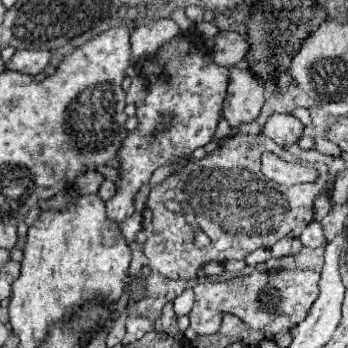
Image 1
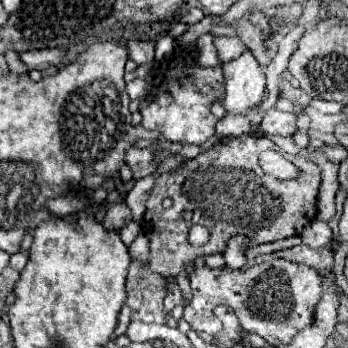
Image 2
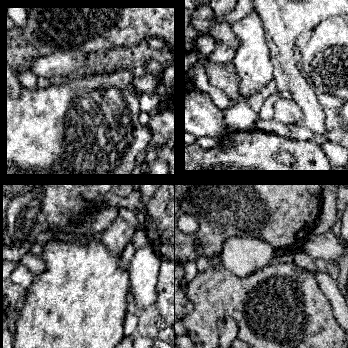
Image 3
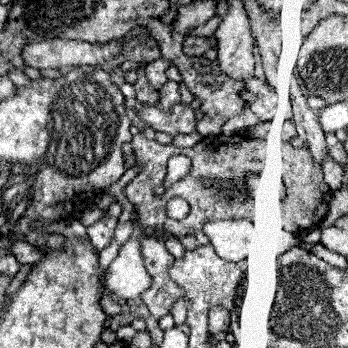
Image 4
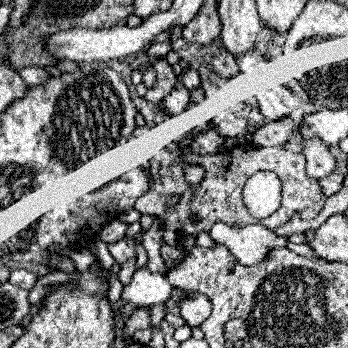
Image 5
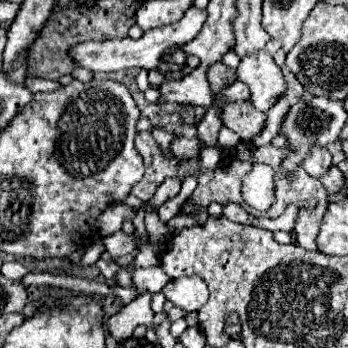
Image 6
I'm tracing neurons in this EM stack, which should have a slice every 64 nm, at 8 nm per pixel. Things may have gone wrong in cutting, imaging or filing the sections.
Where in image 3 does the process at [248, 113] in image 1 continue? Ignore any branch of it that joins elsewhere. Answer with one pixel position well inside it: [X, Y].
[253, 62]

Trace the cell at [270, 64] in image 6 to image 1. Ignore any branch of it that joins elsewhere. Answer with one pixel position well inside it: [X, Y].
[285, 129]

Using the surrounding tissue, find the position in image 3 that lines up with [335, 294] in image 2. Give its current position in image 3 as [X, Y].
[336, 305]

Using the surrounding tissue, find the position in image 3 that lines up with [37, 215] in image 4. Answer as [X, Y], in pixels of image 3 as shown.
[49, 226]

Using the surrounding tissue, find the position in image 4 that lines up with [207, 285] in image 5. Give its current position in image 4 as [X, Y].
[192, 274]

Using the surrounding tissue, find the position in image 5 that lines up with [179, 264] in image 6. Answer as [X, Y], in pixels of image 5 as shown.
[184, 274]

